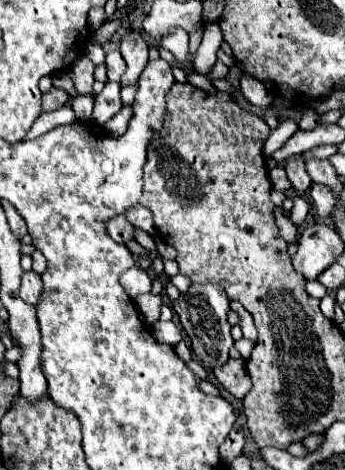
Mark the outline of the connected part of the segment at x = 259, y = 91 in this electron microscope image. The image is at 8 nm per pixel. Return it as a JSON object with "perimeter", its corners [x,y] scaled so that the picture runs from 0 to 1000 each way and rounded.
{"perimeter":[[[699,157],[696,183],[710,209],[742,226],[771,230],[791,217],[762,179],[722,157]]]}

